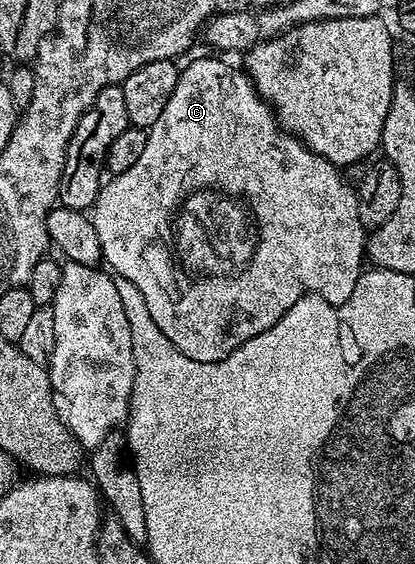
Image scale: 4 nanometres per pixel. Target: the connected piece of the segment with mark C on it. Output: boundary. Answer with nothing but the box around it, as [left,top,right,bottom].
[91,58,367,363]

